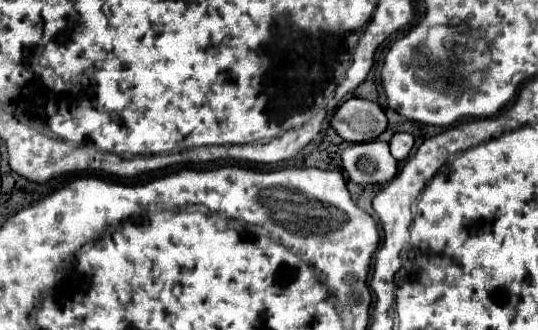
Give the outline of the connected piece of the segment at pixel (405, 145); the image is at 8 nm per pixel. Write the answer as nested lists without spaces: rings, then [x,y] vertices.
[[[398,132],[398,134],[394,134],[392,140],[390,140],[390,152],[392,152],[392,156],[394,156],[396,160],[406,160],[406,156],[408,156],[410,150],[412,150],[412,144],[414,144],[412,134],[408,134],[408,132]]]

